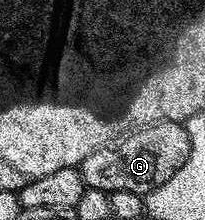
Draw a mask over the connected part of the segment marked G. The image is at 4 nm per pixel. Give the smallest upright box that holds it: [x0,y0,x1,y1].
[78,123,189,196]

